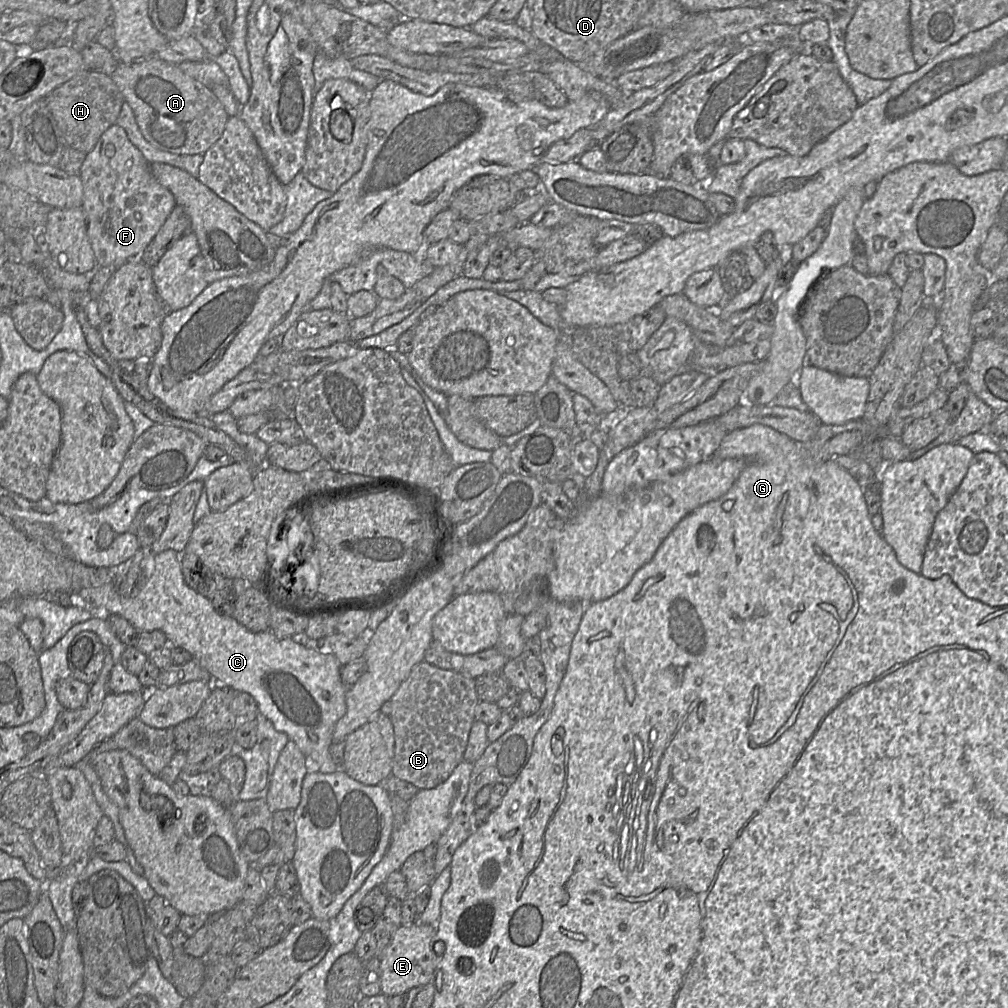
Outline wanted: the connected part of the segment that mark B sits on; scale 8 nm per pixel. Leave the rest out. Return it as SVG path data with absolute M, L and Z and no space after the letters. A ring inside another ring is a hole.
M422 661L412 668L389 701L395 737L391 773L418 789L436 787L464 760L479 703L475 679Z

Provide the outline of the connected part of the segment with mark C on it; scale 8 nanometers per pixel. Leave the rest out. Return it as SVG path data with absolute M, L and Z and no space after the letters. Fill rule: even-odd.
M170 549L147 559L144 562L143 584L135 597L123 597L113 584L105 584L80 590L74 594L76 602L87 609L95 609L100 614L119 615L139 632L161 631L171 647L182 648L192 655L193 660L209 673L212 683L251 695L257 703L258 712L269 719L277 731L285 733L298 746L308 759L311 769L324 774L338 770L329 754L329 747L333 743L335 724L346 712L345 696L348 689L341 681L342 665L338 659L333 654L306 648L292 638L280 639L270 630L251 632L233 616L220 615L206 597L185 583L180 554Z

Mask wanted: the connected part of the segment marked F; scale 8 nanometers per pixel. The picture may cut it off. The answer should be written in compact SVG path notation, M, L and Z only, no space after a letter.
M117 123L110 126L95 147L86 154L79 176L83 184L82 207L86 216L87 234L98 267L120 267L132 259L138 259L177 206L173 194L152 176L150 163Z

